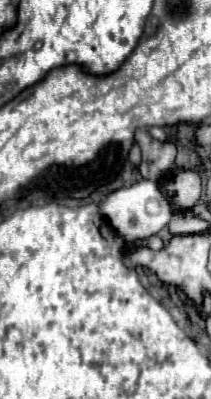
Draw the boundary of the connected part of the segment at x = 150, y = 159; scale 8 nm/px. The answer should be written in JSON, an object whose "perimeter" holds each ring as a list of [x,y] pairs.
{"perimeter":[[[146,129],[136,131],[136,143],[142,149],[142,163],[140,163],[140,175],[144,179],[152,179],[152,181],[160,181],[162,177],[170,175],[172,165],[174,165],[174,157],[176,157],[176,147],[174,143],[166,141],[160,143],[156,139],[152,139]]]}

